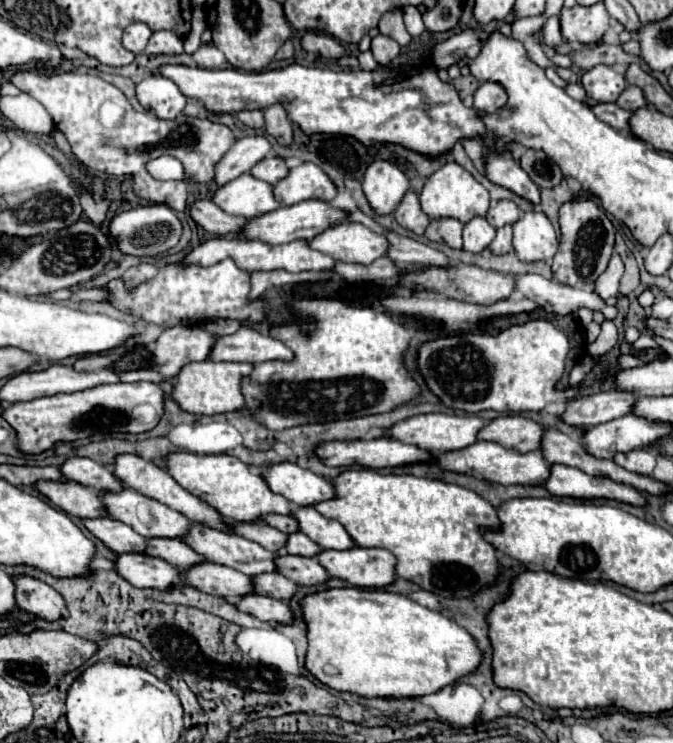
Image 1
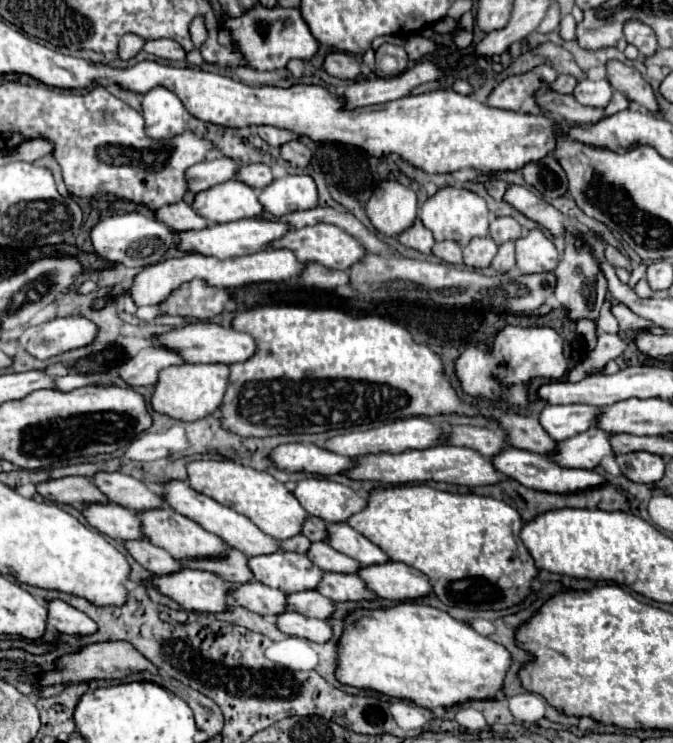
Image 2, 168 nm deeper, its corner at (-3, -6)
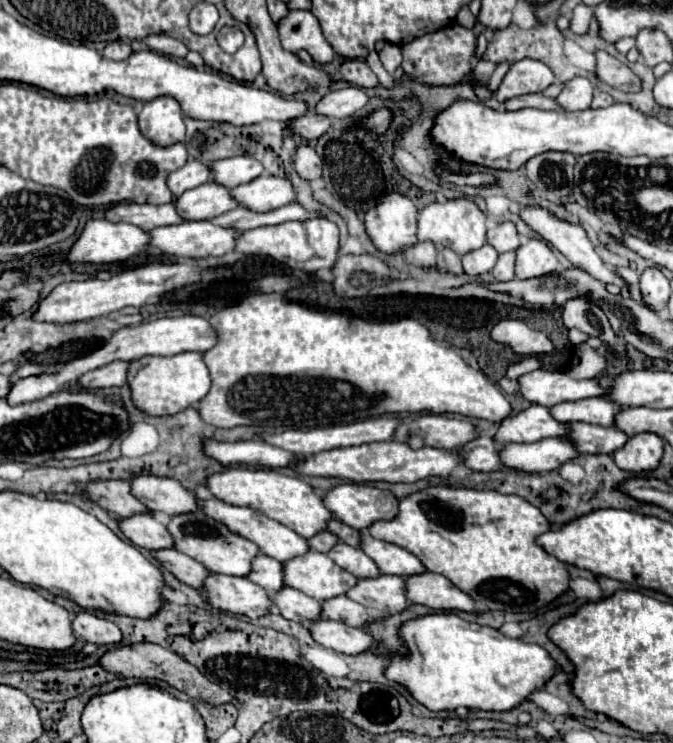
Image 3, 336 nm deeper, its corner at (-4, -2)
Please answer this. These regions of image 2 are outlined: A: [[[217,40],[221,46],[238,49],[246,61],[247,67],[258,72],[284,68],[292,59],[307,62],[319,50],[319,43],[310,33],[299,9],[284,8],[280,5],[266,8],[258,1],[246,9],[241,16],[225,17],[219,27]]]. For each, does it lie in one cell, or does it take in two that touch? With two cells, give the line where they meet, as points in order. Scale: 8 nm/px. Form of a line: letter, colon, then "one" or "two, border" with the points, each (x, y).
A: one

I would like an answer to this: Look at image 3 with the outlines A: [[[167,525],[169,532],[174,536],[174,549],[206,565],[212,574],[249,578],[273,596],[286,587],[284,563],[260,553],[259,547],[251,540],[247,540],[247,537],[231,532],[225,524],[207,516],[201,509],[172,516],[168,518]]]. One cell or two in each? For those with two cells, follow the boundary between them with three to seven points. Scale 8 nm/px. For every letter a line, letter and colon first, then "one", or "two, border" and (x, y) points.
A: two, border (260, 555), (253, 560), (250, 572), (245, 576)

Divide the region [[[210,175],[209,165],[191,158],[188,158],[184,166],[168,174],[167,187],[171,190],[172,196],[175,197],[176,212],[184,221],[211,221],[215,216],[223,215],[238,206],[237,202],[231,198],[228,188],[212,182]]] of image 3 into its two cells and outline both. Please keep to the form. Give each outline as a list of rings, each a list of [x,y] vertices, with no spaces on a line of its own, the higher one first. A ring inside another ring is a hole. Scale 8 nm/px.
[[[188,158],[187,163],[168,174],[166,178],[167,187],[172,192],[172,196],[179,197],[190,188],[197,188],[201,184],[206,184],[211,180],[209,165],[199,162],[199,160]]]
[[[215,182],[190,188],[174,199],[179,217],[184,221],[201,221],[215,218],[238,206],[225,186]]]

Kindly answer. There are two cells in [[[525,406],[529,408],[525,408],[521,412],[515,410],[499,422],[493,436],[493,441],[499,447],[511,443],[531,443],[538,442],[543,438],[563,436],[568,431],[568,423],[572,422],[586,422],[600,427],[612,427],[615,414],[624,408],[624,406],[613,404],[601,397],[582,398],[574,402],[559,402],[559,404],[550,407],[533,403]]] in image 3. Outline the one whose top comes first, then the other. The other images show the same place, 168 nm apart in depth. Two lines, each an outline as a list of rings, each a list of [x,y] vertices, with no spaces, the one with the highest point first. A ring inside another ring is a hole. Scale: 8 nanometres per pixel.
[[[601,397],[582,398],[574,402],[559,402],[550,406],[551,417],[561,423],[586,422],[600,427],[612,427],[615,414],[624,406]]]
[[[527,404],[525,410],[515,410],[496,427],[493,441],[499,447],[511,443],[538,442],[543,438],[560,437],[568,431],[568,423],[552,419],[550,407]]]

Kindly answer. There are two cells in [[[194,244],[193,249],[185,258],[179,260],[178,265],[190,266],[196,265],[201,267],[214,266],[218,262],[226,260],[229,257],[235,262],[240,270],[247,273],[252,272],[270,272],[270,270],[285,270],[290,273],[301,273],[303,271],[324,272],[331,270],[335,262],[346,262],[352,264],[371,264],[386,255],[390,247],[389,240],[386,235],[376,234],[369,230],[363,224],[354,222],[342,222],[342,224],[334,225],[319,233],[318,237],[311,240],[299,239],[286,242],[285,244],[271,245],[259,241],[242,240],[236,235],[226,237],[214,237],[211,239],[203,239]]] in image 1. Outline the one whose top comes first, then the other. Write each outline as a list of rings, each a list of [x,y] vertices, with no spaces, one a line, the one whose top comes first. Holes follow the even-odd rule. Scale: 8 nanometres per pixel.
[[[342,222],[308,241],[310,248],[328,254],[336,262],[371,264],[386,255],[390,247],[386,235],[376,234],[363,224]]]
[[[236,235],[226,237],[214,237],[211,239],[203,239],[194,244],[193,249],[185,258],[179,260],[178,265],[190,266],[196,265],[201,267],[214,266],[218,262],[226,260],[229,257],[235,262],[236,266],[240,270],[244,270],[247,273],[252,272],[270,272],[270,270],[285,270],[290,273],[301,273],[303,271],[315,271],[324,272],[325,270],[331,270],[336,260],[331,258],[328,254],[318,252],[310,248],[310,243],[306,239],[292,240],[285,244],[271,245],[259,241],[247,241],[242,240]]]

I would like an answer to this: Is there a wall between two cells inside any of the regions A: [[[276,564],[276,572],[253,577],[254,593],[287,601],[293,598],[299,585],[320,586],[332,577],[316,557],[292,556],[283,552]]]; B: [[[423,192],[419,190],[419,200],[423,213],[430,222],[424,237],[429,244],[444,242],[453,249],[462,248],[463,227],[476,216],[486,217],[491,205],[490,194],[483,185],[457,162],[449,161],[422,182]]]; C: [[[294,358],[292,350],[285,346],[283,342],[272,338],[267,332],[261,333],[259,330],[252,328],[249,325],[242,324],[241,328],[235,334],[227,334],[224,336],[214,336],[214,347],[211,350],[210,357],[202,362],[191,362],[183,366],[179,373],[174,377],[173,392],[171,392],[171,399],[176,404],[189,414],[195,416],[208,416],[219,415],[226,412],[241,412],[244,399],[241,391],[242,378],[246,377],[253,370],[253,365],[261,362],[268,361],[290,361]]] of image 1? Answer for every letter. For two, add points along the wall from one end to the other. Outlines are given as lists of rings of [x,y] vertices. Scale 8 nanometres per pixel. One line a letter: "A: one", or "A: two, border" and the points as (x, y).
A: two, border (276, 572), (279, 571), (298, 585)
B: two, border (430, 219), (455, 217), (464, 224)
C: two, border (208, 358), (211, 360), (243, 361), (252, 365)

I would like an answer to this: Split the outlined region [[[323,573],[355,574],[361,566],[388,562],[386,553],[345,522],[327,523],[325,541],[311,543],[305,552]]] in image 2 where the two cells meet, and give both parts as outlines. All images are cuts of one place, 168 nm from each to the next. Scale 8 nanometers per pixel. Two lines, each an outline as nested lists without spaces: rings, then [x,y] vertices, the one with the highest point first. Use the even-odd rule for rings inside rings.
[[[346,521],[335,524],[327,523],[325,542],[337,552],[342,552],[358,561],[361,566],[389,561],[386,553],[382,552],[376,544],[372,544],[368,538],[362,536],[360,532],[348,526]]]
[[[325,541],[311,543],[309,550],[305,553],[315,566],[323,570],[323,573],[355,574],[361,567],[358,561],[349,558],[342,552],[337,552]]]

